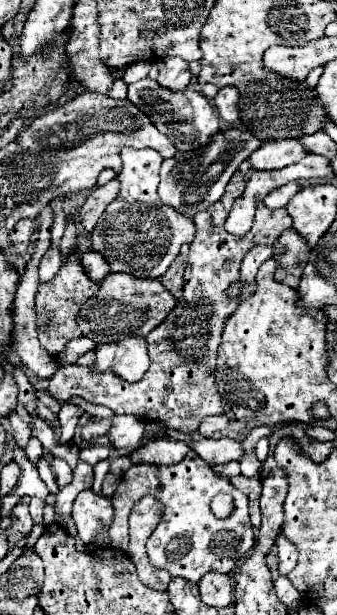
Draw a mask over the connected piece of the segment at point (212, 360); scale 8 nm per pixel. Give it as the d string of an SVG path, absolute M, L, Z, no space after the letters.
M228 189L218 203L200 211L194 217L196 237L190 249L190 263L184 273L182 301L170 311L170 315L146 337L150 369L136 383L126 383L112 371L92 373L80 365L60 367L58 373L50 379L48 393L58 403L66 403L72 397L82 397L88 403L110 407L114 413L130 413L142 421L160 421L168 427L174 427L182 433L192 433L198 429L200 421L208 415L222 415L224 405L218 393L214 373L216 373L216 351L220 345L222 329L228 317L238 309L240 301L254 295L256 283L244 283L240 297L232 299L228 289L240 279L240 265L244 255L254 245L272 245L286 229L292 227L292 219L286 209L268 209L264 203L258 203L254 227L244 237L232 237L226 229L226 217L230 213L234 195Z

